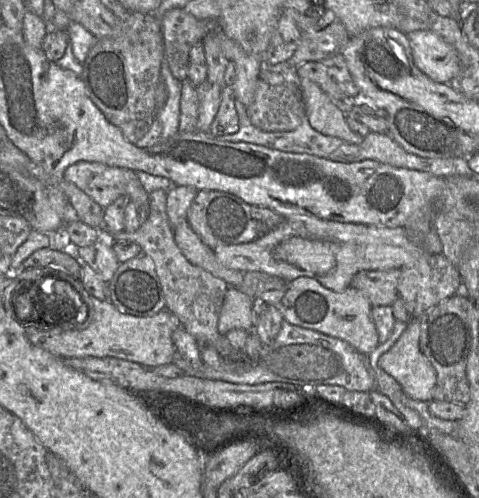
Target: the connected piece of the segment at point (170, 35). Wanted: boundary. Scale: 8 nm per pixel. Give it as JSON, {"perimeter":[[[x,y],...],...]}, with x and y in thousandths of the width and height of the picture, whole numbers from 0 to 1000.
{"perimeter":[[[382,16],[351,22],[332,46],[342,110],[359,153],[376,165],[392,161],[399,94],[422,84],[443,58],[453,58],[453,48],[409,36]]]}

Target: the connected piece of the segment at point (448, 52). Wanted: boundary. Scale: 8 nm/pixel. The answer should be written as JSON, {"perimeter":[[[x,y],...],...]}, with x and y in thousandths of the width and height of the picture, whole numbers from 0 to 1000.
{"perimeter":[[[900,62],[850,68],[868,135],[906,165],[937,169],[960,145],[952,100]]]}

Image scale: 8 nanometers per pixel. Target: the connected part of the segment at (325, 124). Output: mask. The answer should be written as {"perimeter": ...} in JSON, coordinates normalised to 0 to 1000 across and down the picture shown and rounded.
{"perimeter":[[[622,159],[639,235],[660,263],[710,277],[731,289],[756,287],[760,275],[737,265],[722,241],[712,205],[697,205],[660,167]]]}

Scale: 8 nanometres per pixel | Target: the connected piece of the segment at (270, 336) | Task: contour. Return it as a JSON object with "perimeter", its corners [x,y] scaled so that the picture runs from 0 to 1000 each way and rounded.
{"perimeter":[[[532,598],[526,612],[528,667],[551,693],[570,687],[587,661],[593,639],[570,612],[543,598]]]}

